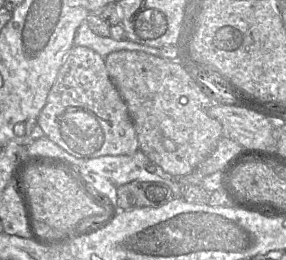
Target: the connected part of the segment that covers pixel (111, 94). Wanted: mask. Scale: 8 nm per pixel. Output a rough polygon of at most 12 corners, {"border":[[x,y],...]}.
{"border":[[65,57],[37,123],[77,158],[139,150],[105,58]]}

